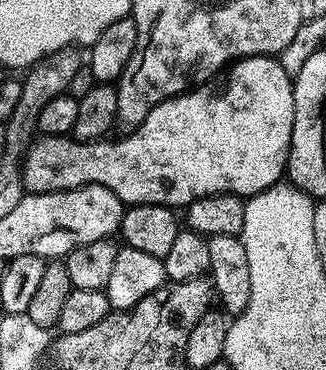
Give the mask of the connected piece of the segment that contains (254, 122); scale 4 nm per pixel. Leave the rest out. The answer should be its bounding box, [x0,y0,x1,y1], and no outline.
[21,56,294,206]

